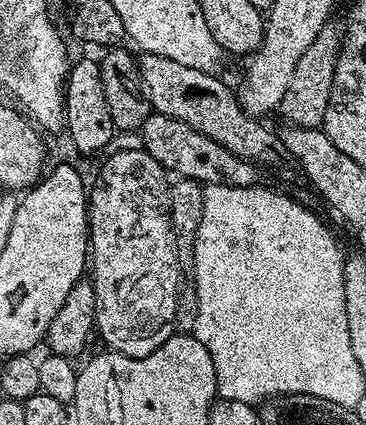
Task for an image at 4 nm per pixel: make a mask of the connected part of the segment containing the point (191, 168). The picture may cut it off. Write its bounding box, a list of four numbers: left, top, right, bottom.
[140,112,259,186]

